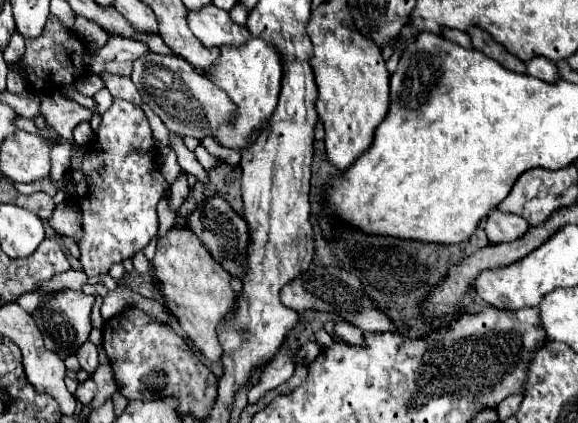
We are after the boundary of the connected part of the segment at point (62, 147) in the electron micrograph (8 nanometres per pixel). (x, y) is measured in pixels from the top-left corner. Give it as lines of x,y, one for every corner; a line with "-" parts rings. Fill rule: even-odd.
60,139
59,143
56,143
51,152
51,173
50,178
53,183
57,183
63,178
64,174
69,169
69,155
66,152
66,142

